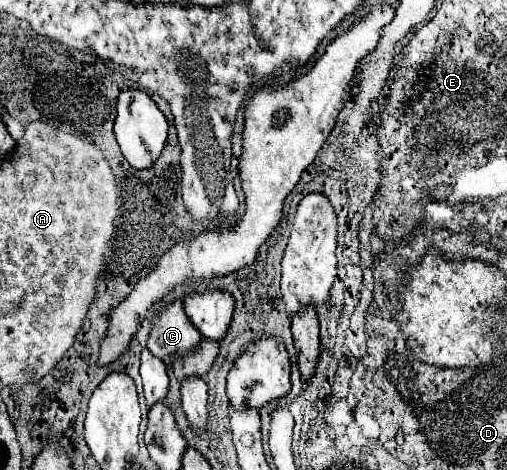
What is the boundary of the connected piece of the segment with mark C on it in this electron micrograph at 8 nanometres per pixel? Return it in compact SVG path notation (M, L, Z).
M174 301L154 319L148 349L166 365L172 365L178 357L192 353L200 341L202 335L188 321L182 301Z

